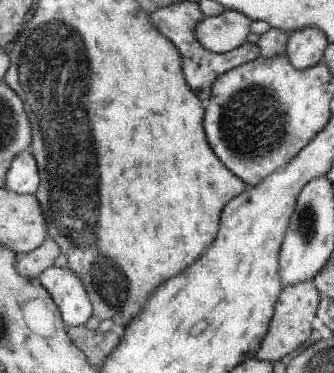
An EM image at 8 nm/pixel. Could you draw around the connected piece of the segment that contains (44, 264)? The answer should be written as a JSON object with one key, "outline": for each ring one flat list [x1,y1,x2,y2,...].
{"outline":[[49,237,48,240,36,251,31,253,18,253,17,258,17,267,18,270,28,278,40,278,49,268,54,267,54,264,58,262,58,258,62,256,63,250,57,240,54,240,52,237]]}

